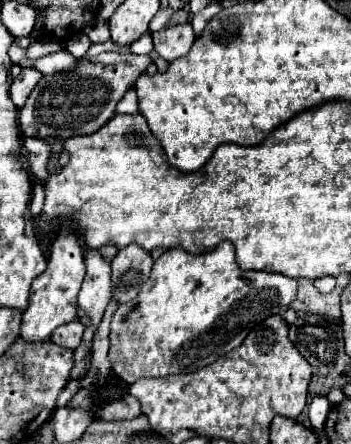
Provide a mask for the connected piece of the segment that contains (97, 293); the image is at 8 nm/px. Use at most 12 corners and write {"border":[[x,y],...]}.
{"border":[[86,251],[78,305],[98,329],[112,299],[110,263]]}

